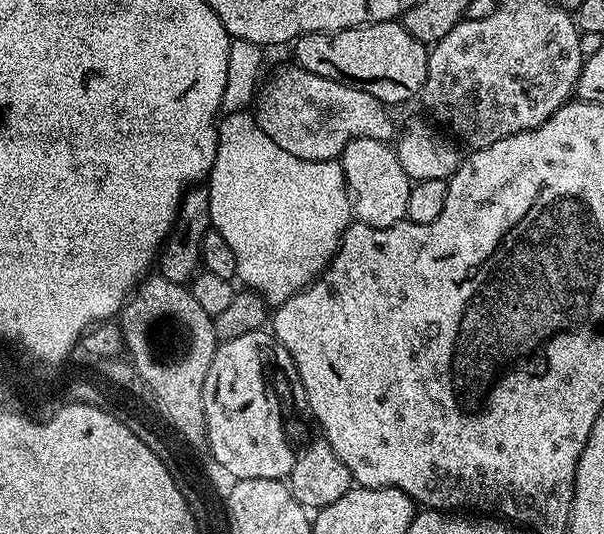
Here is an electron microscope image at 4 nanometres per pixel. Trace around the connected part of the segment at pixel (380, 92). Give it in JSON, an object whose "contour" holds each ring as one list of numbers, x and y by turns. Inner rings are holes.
{"contour":[[386,20,380,24,365,24,362,28,342,28,340,32,314,32,305,34,294,41,294,63,311,71,321,78,329,78,334,82,344,83,345,86,356,87,379,99,386,106,403,104,420,95,423,91,425,74,427,73,428,45,423,44,409,30,403,28,402,23]]}

